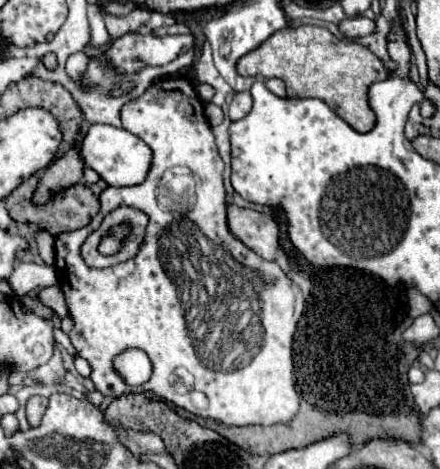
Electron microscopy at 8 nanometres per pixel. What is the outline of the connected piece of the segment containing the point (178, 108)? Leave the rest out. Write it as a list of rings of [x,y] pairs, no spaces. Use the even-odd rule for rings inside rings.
[[[165,78],[151,84],[139,98],[125,102],[121,108],[121,122],[125,130],[139,136],[153,150],[153,166],[149,168],[145,182],[141,182],[141,186],[123,188],[107,186],[99,194],[99,214],[89,222],[89,226],[83,226],[75,232],[59,234],[55,238],[55,268],[59,288],[65,294],[69,316],[75,322],[73,330],[69,332],[69,338],[77,354],[89,362],[91,382],[103,396],[111,398],[117,398],[125,392],[141,392],[141,386],[129,386],[113,368],[115,356],[129,348],[139,348],[149,356],[153,364],[153,374],[143,384],[143,390],[151,390],[195,416],[213,418],[229,426],[271,426],[277,422],[289,422],[299,408],[299,396],[293,382],[291,344],[297,320],[303,312],[303,298],[299,302],[299,286],[295,286],[275,262],[259,258],[253,250],[249,250],[229,232],[225,214],[227,204],[223,188],[223,160],[217,152],[215,136],[205,118],[203,102],[185,78]],[[171,166],[187,166],[197,176],[197,202],[187,214],[163,212],[159,208],[155,188],[163,172]],[[119,204],[127,204],[147,212],[151,222],[147,226],[149,234],[145,236],[145,246],[141,246],[139,254],[129,262],[115,264],[109,268],[89,268],[83,262],[79,248],[87,234],[100,226],[103,216]],[[257,290],[261,290],[261,326],[257,326]]]

